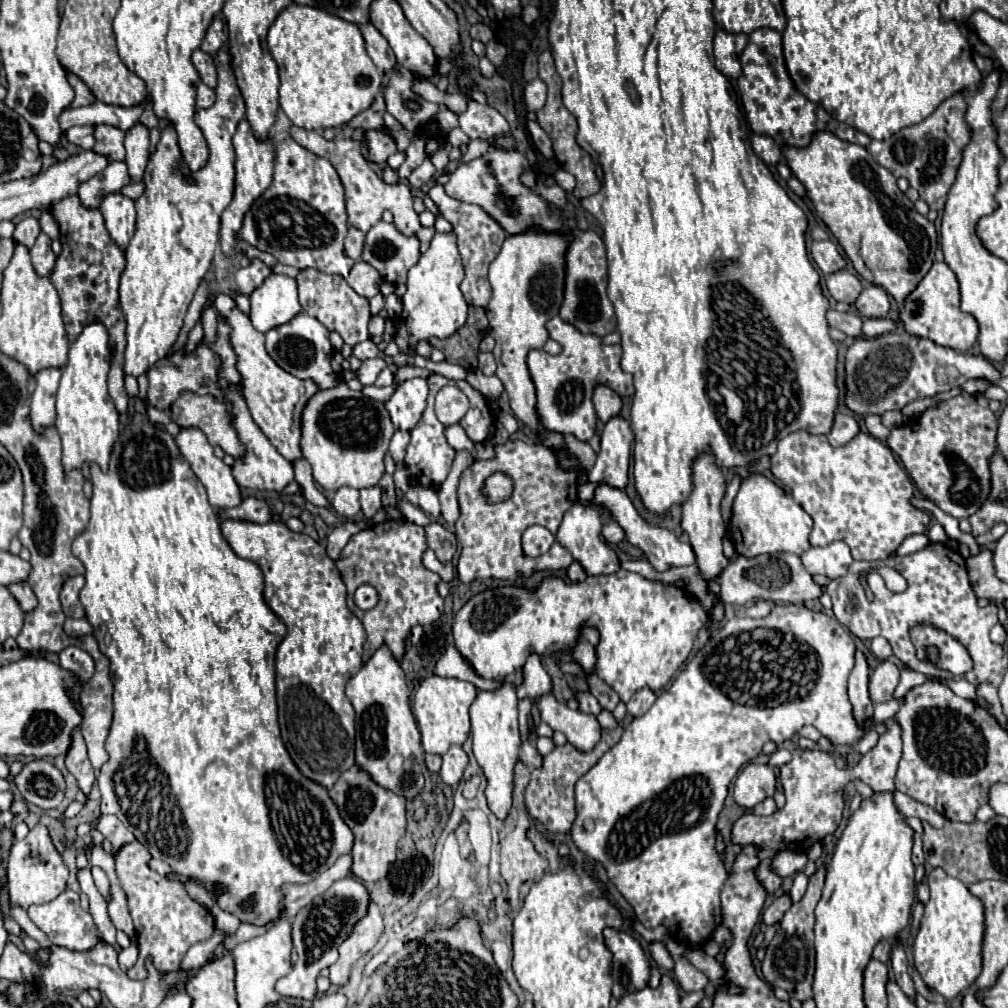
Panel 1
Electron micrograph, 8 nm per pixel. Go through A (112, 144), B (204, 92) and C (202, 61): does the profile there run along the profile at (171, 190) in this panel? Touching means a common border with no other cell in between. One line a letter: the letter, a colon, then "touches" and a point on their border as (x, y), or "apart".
A: apart
B: touches (212, 104)
C: touches (217, 71)

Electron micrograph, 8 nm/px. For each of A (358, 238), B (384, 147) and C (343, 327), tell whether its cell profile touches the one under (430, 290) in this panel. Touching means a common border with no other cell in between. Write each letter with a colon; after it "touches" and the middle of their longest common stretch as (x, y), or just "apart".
A: apart
B: apart
C: apart

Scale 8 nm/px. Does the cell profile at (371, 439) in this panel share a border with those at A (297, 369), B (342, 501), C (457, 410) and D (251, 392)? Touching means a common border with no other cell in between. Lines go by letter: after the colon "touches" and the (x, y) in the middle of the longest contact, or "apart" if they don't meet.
A: touches (330, 387)
B: touches (346, 486)
C: apart
D: touches (301, 425)

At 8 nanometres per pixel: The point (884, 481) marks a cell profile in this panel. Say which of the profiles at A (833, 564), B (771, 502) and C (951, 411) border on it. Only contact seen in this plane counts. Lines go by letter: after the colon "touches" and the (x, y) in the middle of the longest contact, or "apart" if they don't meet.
A: touches (838, 540)
B: touches (798, 505)
C: touches (902, 465)

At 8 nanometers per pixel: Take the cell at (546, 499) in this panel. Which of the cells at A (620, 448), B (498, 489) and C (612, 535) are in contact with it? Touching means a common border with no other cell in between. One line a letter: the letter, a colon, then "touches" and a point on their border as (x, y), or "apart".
A: touches (577, 491)
B: touches (485, 483)
C: apart

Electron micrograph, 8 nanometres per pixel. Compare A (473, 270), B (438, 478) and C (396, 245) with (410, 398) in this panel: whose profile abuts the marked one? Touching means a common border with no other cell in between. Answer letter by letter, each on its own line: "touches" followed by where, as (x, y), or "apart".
A: apart
B: touches (424, 408)
C: apart

